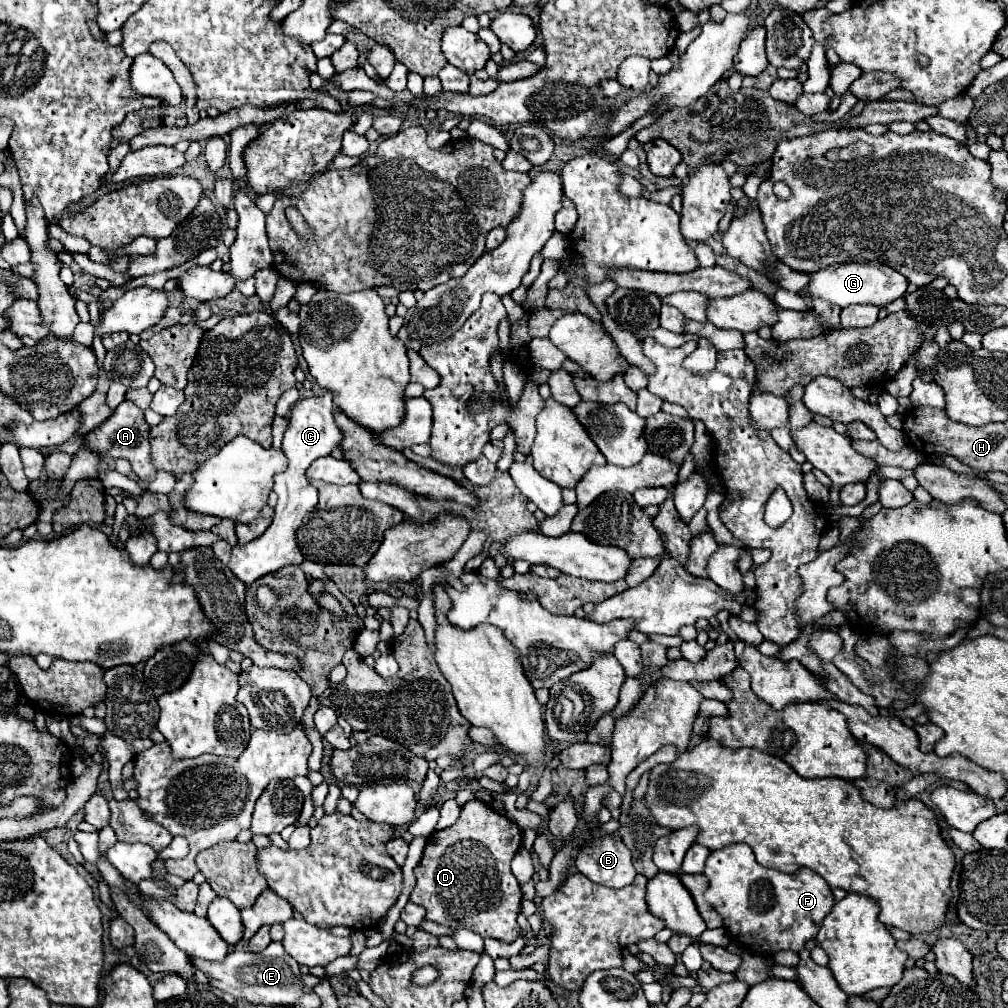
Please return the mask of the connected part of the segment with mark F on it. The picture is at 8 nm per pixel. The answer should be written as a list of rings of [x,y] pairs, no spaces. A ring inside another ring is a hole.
[[[730,844],[710,852],[704,874],[710,882],[704,898],[724,918],[724,928],[732,940],[756,954],[774,954],[780,950],[800,952],[818,934],[822,920],[836,902],[826,880],[812,870],[800,868],[796,874],[784,874],[760,866],[748,844]]]

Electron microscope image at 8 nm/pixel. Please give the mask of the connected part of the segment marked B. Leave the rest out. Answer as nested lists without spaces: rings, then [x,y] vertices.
[[[618,834],[600,836],[598,840],[594,838],[586,842],[576,856],[576,868],[592,882],[610,888],[628,886],[636,876],[632,852],[624,846]]]

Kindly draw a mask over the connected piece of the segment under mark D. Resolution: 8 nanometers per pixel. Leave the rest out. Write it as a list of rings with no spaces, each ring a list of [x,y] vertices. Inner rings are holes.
[[[470,800],[462,806],[454,826],[430,836],[424,856],[414,868],[416,886],[410,894],[410,902],[426,908],[426,920],[450,928],[464,926],[482,938],[514,942],[520,934],[516,916],[520,912],[522,892],[510,872],[510,862],[520,846],[522,830],[514,820],[480,800]],[[476,844],[482,844],[480,850],[476,850]],[[490,854],[494,862],[490,862]]]

